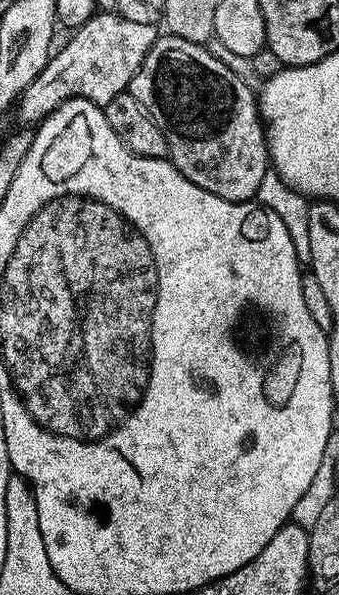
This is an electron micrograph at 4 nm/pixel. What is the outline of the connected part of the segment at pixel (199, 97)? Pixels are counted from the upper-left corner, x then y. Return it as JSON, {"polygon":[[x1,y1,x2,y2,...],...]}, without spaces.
{"polygon":[[163,34,145,54,129,85,131,96,165,134,171,165,193,186,238,204,258,197,261,178,269,170,257,96,245,80,217,62,204,45]]}

